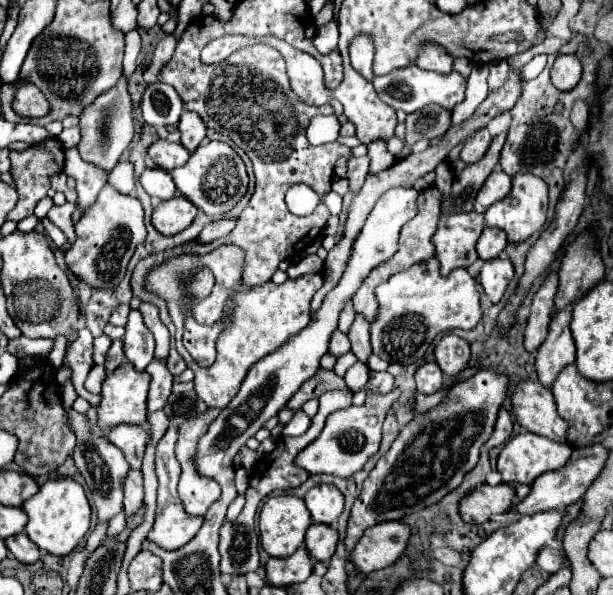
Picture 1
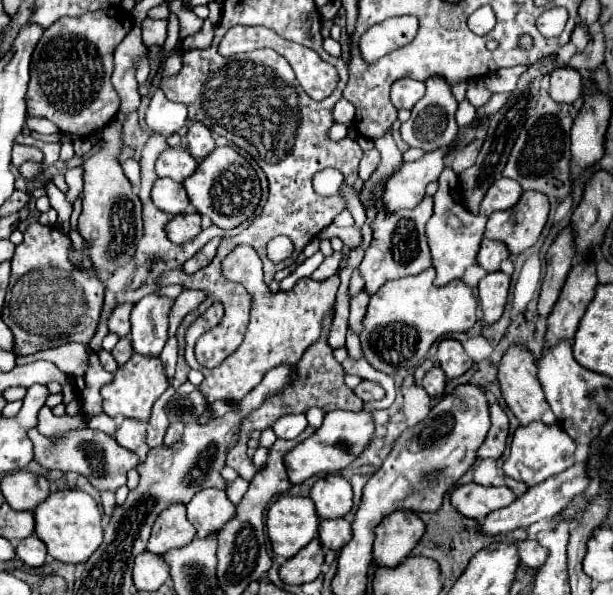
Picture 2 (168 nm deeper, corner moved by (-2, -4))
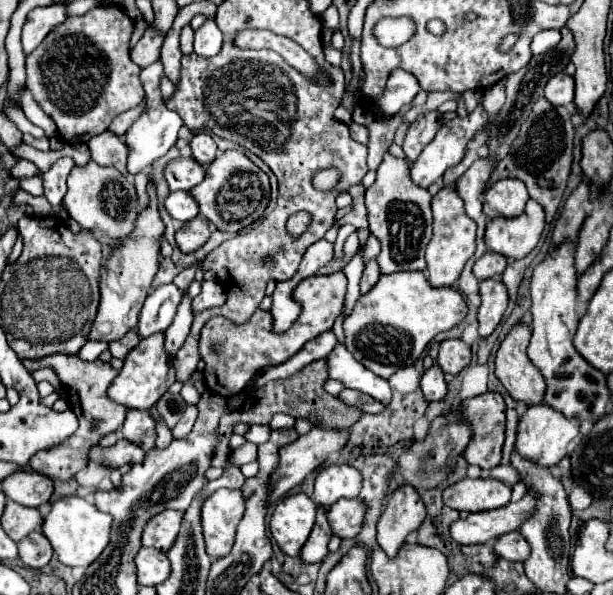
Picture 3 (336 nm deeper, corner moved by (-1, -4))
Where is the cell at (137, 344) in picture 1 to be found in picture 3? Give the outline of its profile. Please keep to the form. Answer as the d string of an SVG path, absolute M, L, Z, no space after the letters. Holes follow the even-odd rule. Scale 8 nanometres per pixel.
M194 281L190 285L190 289L186 289L186 293L182 289L178 289L174 283L168 285L160 285L154 291L150 291L150 295L144 301L144 307L140 311L140 319L138 319L138 335L140 339L146 339L154 333L164 333L166 327L170 327L170 323L174 321L176 309L182 301L184 295L188 297L196 297L200 293L200 283Z

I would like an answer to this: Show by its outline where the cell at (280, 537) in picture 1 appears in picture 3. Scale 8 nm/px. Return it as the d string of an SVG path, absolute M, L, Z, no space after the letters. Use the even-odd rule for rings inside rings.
M296 493L284 497L276 505L270 517L270 533L286 555L296 557L312 531L314 519L316 519L314 501L304 493Z

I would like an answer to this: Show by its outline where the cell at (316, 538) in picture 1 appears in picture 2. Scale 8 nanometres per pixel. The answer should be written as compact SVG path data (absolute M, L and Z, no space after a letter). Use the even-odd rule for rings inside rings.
M345 517L327 519L327 521L321 519L321 523L319 523L319 537L321 537L321 545L323 547L339 551L353 537L351 523Z

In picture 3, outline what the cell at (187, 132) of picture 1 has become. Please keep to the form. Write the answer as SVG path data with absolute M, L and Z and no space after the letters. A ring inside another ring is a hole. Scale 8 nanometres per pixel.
M196 133L190 141L192 147L192 155L200 165L210 165L212 159L216 157L216 143L212 141L212 137L208 133Z

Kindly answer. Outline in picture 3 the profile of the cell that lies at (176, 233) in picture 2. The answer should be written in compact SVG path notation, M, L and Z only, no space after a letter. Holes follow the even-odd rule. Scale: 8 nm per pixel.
M194 217L192 221L182 223L182 227L176 231L176 245L184 253L190 253L190 251L200 249L208 241L208 237L210 237L208 221L200 219L200 217Z

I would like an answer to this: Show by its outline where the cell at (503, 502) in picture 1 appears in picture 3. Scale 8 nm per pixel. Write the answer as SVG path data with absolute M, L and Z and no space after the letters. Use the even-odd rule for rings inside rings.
M462 479L444 489L444 503L460 513L490 511L506 505L512 489L498 479Z

